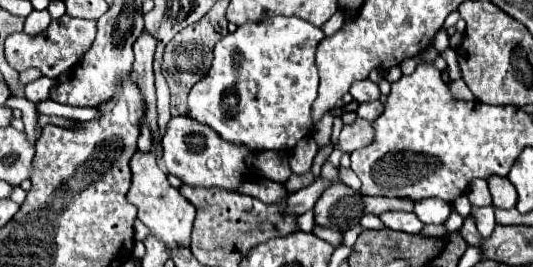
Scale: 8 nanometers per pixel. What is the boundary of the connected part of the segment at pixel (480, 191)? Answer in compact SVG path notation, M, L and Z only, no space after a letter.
M474 179L468 187L467 197L473 206L493 206L488 183L485 179Z

